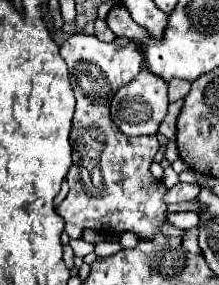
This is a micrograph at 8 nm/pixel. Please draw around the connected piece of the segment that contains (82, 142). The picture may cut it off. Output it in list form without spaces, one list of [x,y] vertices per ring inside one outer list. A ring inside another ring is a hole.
[[[73,35],[61,45],[61,55],[69,65],[71,85],[75,91],[77,107],[71,129],[73,165],[67,173],[69,193],[57,207],[65,221],[64,232],[71,239],[79,239],[83,229],[105,229],[105,233],[131,231],[141,239],[151,239],[157,233],[181,235],[183,229],[169,225],[163,203],[167,187],[155,181],[149,165],[159,151],[155,135],[131,139],[115,127],[109,115],[109,103],[121,87],[131,83],[141,71],[143,57],[135,43],[117,37],[113,43],[103,43],[97,37]]]

